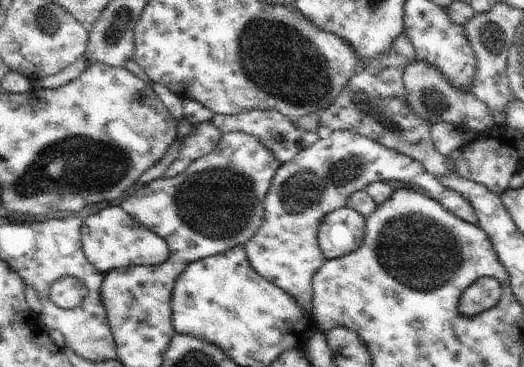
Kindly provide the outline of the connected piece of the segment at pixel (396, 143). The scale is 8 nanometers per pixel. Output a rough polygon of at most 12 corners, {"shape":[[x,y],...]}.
{"shape":[[408,34],[361,67],[319,133],[350,130],[458,174],[435,149],[431,126],[406,102],[403,75],[415,62]]}

